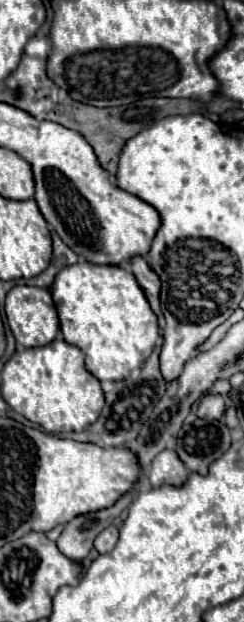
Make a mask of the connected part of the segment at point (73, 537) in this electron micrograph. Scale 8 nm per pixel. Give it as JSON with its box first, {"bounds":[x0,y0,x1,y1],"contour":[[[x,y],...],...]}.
{"bounds":[56,493,130,563],"contour":[[[126,493],[120,501],[116,501],[108,509],[88,513],[88,515],[80,515],[80,517],[74,517],[72,521],[68,521],[64,525],[62,535],[56,541],[62,555],[66,555],[68,559],[72,559],[76,563],[84,561],[94,547],[92,543],[94,543],[96,535],[104,527],[108,527],[128,505],[130,505],[130,493]]]}

